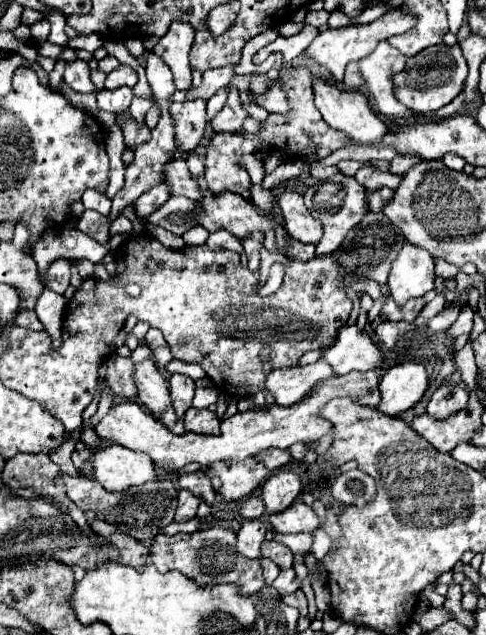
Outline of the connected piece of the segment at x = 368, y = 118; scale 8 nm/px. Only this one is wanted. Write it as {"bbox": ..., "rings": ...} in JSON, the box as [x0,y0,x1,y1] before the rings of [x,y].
{"bbox":[313,76,387,146],"rings":[[[313,76],[313,92],[315,92],[315,106],[319,108],[323,120],[331,128],[341,130],[347,136],[351,136],[351,140],[357,142],[359,146],[379,142],[385,136],[387,132],[385,124],[377,118],[373,108],[369,106],[369,100],[359,90],[339,90],[337,86],[325,82],[321,76]]]}

